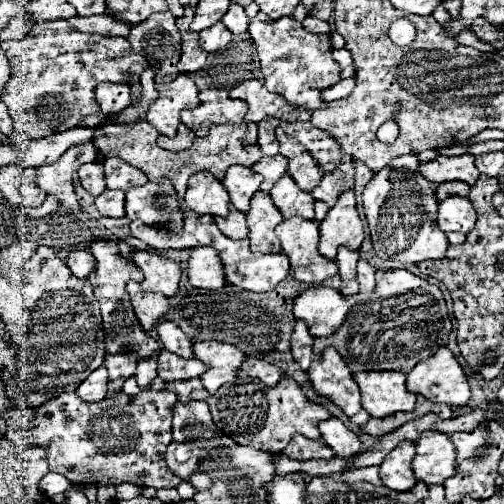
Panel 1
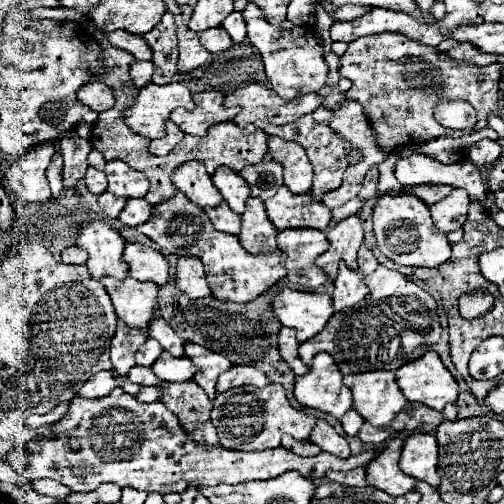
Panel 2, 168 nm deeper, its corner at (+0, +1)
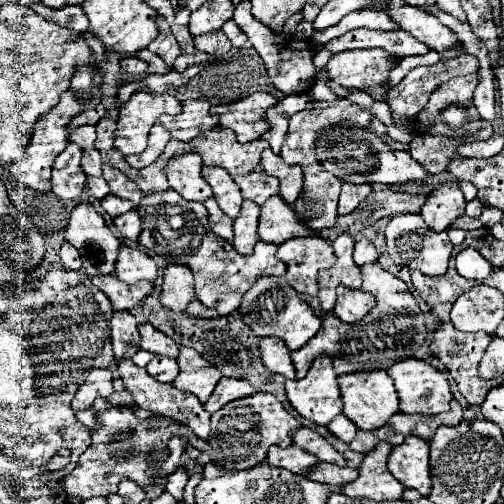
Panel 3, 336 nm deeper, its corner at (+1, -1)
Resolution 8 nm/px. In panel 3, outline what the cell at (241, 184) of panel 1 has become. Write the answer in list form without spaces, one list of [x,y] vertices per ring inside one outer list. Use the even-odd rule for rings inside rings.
[[[204,166],[202,176],[210,184],[214,198],[216,198],[218,206],[224,210],[224,214],[228,214],[230,218],[236,218],[240,214],[242,192],[240,192],[238,184],[230,178],[230,174],[226,170],[216,168],[216,166],[212,166],[212,168]]]

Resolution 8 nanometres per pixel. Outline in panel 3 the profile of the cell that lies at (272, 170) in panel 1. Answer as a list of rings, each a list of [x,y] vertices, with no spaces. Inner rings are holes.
[[[262,170],[246,174],[246,176],[236,176],[234,182],[240,186],[242,196],[246,200],[252,200],[258,206],[262,206],[270,196],[276,196],[280,186],[280,182],[274,176],[268,176]]]

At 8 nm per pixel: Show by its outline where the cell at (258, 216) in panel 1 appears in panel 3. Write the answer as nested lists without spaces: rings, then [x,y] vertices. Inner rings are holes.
[[[244,200],[240,216],[234,220],[234,240],[232,240],[232,246],[240,254],[252,254],[254,244],[258,242],[258,234],[256,234],[258,212],[260,212],[260,208],[254,202]]]

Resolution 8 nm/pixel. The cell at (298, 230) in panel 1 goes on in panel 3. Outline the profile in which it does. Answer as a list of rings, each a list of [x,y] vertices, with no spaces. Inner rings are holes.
[[[320,236],[292,238],[278,246],[276,258],[288,266],[286,280],[300,294],[318,292],[318,272],[336,262],[332,244]]]

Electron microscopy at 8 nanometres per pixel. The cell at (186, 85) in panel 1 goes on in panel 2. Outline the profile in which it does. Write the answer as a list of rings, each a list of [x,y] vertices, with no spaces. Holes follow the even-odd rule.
[[[151,82],[139,90],[135,104],[125,110],[125,122],[133,132],[149,140],[161,138],[165,136],[165,122],[169,120],[169,114],[179,106],[185,110],[195,108],[193,96],[183,82],[171,82],[165,86]]]

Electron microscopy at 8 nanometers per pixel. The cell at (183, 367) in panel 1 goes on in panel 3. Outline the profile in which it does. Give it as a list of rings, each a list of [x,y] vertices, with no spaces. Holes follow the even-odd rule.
[[[154,356],[152,362],[146,366],[146,372],[156,378],[158,382],[172,382],[178,374],[178,364],[172,358],[164,358],[164,356]]]

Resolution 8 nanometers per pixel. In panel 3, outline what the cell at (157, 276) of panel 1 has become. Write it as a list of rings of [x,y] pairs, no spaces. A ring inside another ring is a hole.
[[[120,246],[114,274],[126,284],[136,284],[140,280],[154,282],[154,278],[158,276],[158,268],[156,262],[144,252],[132,250],[130,246]]]

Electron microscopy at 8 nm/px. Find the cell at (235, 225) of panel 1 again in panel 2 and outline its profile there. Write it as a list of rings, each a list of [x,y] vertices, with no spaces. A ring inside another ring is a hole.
[[[225,200],[217,208],[209,208],[205,212],[207,212],[207,216],[213,222],[213,226],[219,232],[227,232],[227,234],[239,234],[241,232],[241,216],[235,214],[229,208],[229,204],[225,204]]]

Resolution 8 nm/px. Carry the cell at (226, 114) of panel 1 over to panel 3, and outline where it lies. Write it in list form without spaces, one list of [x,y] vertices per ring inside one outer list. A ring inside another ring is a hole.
[[[186,100],[182,102],[180,116],[160,116],[158,122],[170,132],[172,138],[188,142],[194,136],[218,126],[216,114],[210,114],[208,100]]]

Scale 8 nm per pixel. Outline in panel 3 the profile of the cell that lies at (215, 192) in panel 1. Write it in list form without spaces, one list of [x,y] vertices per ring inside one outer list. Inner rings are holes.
[[[196,152],[170,158],[166,164],[166,176],[170,188],[174,188],[184,200],[204,202],[212,198],[212,190],[208,182],[202,178],[200,168],[202,168],[202,158]]]

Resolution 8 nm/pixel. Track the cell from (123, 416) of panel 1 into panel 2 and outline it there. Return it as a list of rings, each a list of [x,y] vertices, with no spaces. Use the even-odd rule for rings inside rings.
[[[113,388],[113,392],[109,396],[97,398],[97,400],[87,400],[87,398],[75,396],[69,402],[67,414],[59,422],[51,424],[49,428],[53,428],[53,432],[55,432],[53,438],[35,438],[33,442],[27,442],[23,450],[11,450],[7,460],[13,466],[13,470],[17,474],[25,476],[27,480],[45,478],[57,480],[57,482],[69,486],[73,492],[91,492],[103,482],[113,482],[113,484],[119,484],[121,488],[131,486],[131,488],[137,488],[143,492],[161,492],[161,494],[179,492],[179,494],[183,494],[185,488],[189,488],[189,486],[199,488],[199,486],[217,486],[217,484],[239,484],[239,482],[249,482],[249,480],[269,480],[287,470],[297,470],[301,476],[313,480],[313,478],[323,478],[329,470],[353,470],[357,466],[367,466],[381,450],[381,448],[377,448],[377,450],[353,454],[353,456],[341,460],[339,456],[333,456],[329,452],[321,452],[319,456],[313,456],[313,458],[301,458],[283,446],[259,450],[259,452],[237,452],[237,450],[227,450],[227,448],[199,446],[193,440],[189,440],[189,436],[185,436],[185,432],[179,424],[179,418],[173,412],[169,412],[169,408],[165,408],[165,404],[161,404],[161,400],[143,404],[143,402],[137,402],[135,396],[129,396],[127,392],[123,392],[121,388]],[[73,440],[79,442],[79,450],[73,450],[69,446]]]

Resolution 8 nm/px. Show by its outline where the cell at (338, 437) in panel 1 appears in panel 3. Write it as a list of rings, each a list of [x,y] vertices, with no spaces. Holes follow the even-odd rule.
[[[296,428],[292,432],[292,444],[300,446],[302,450],[318,456],[318,460],[322,462],[330,462],[330,464],[336,464],[340,468],[346,466],[346,460],[340,452],[336,452],[320,434],[316,434],[314,430],[310,428]]]

